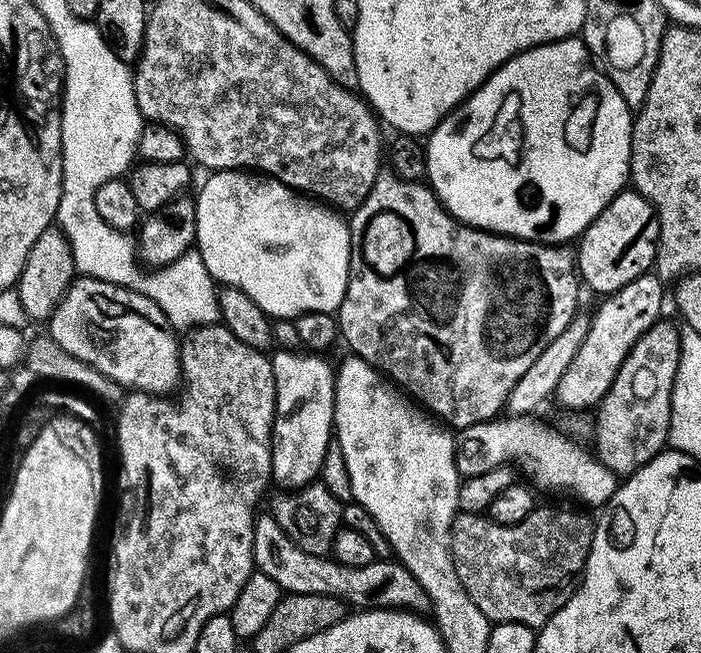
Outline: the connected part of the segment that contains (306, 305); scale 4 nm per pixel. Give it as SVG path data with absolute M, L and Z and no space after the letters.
M216 170L209 176L212 177L194 196L195 247L213 281L250 294L264 313L276 320L292 320L307 312L335 313L348 285L348 263L352 257L349 221L345 217L343 220L340 217L343 215L329 205L286 186L273 176L252 170Z

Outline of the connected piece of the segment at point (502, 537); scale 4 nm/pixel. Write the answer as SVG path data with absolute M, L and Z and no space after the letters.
M538 506L514 526L495 524L484 514L457 511L452 523L452 561L458 570L458 578L462 578L462 586L466 586L466 594L474 598L474 606L478 606L488 620L502 624L518 622L539 630L572 596L584 574L594 531L593 517L576 508Z

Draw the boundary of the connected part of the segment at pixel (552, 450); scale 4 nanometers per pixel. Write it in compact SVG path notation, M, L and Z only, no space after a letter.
M531 415L493 418L485 420L483 424L475 424L469 428L461 428L455 433L456 442L456 470L461 477L481 476L490 470L507 465L508 455L515 444L528 444L528 456L536 465L532 468L531 483L541 493L565 492L573 496L581 505L607 505L608 499L616 493L618 477L591 451L579 448L575 439L563 436L552 428L543 428L538 421L532 420Z

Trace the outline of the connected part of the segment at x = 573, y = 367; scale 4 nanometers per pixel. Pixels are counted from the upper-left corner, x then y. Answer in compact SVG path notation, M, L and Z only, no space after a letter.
M645 274L634 278L626 286L616 292L605 295L604 300L596 308L596 313L591 313L586 342L578 346L578 354L566 366L566 374L562 374L562 382L558 382L554 393L557 400L564 408L573 408L573 413L580 414L589 408L595 409L600 399L610 390L622 362L626 362L626 354L646 330L650 330L661 319L660 311L664 308L664 288L659 276Z

